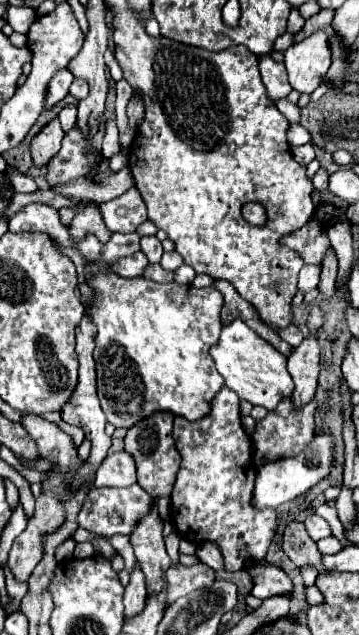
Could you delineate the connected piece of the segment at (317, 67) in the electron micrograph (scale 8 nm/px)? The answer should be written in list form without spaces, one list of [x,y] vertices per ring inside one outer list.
[[[323,30],[285,50],[285,68],[289,74],[289,84],[301,94],[311,94],[319,86],[319,80],[327,72],[329,64],[329,36]]]

